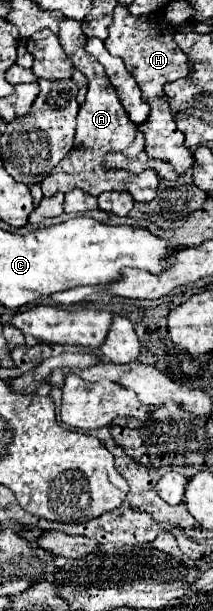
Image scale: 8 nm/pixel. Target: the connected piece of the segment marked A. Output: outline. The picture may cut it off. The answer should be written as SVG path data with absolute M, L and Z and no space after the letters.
M65 18L59 24L59 42L65 48L67 56L73 60L73 66L79 68L87 76L89 92L87 92L87 100L81 104L79 114L77 114L77 134L75 134L73 150L65 156L65 160L59 164L59 168L51 174L49 180L45 176L45 180L41 182L43 194L51 196L55 192L69 192L73 188L81 188L93 196L99 196L101 192L125 190L137 202L153 200L157 196L157 184L159 184L159 176L155 170L143 170L143 174L141 172L133 174L121 168L109 170L105 164L101 164L105 154L109 152L121 152L125 156L139 156L139 152L143 150L143 136L135 128L135 124L129 120L115 88L109 84L105 76L103 66L85 52L85 34L81 30L81 24L77 20Z

